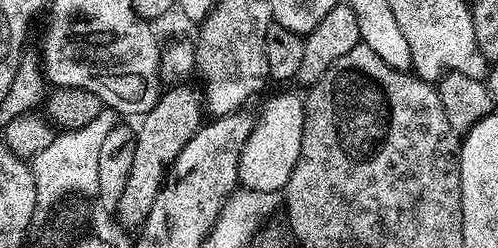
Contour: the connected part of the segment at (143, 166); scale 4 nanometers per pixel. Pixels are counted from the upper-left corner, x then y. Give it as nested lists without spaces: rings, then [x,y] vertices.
[[[175,85],[172,89],[164,88],[154,107],[142,114],[135,131],[137,151],[133,151],[129,183],[121,195],[117,210],[121,228],[132,231],[142,229],[159,190],[163,188],[169,167],[175,163],[175,156],[185,147],[185,143],[189,143],[189,139],[193,139],[204,117],[205,105],[200,94],[196,90],[194,93],[187,85]]]

